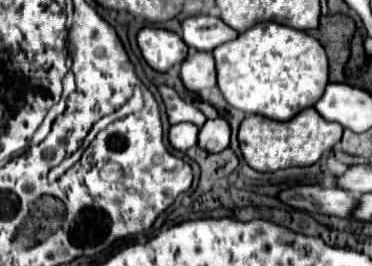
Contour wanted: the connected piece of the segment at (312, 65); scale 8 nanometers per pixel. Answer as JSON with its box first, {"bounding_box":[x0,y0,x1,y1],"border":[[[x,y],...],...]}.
{"bounding_box":[212,22,328,120],"border":[[[260,22],[242,32],[238,38],[218,46],[212,54],[216,58],[218,88],[224,100],[246,114],[260,114],[272,120],[290,120],[304,108],[314,106],[328,84],[328,60],[320,42],[300,30],[276,22]]]}

